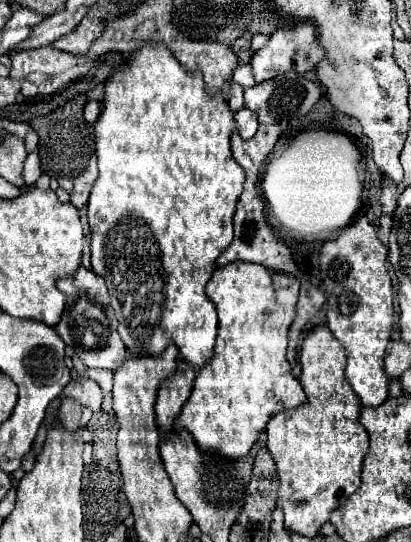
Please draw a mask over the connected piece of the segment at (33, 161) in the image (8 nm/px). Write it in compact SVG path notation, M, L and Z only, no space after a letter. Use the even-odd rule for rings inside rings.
M34 149L28 157L26 157L26 163L24 163L24 179L26 179L26 185L34 185L38 181L42 173L42 167L40 167L40 155L38 155L38 149Z

